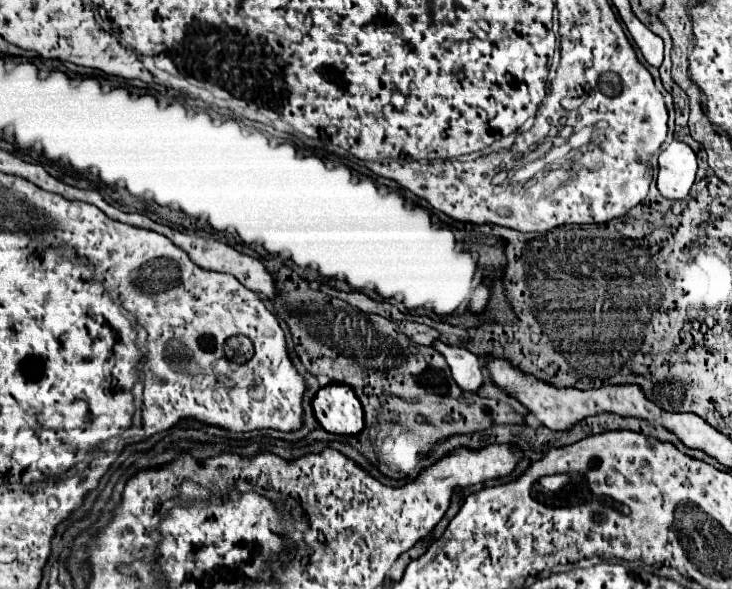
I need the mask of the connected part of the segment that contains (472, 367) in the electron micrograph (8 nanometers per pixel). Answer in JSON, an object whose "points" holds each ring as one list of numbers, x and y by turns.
{"points":[[441,340,433,342,433,348,445,358,445,362,449,364,455,382,469,392,477,392,479,386,483,384,483,372,479,370,479,362,477,356,471,354,465,348,457,348,457,346,449,346]]}

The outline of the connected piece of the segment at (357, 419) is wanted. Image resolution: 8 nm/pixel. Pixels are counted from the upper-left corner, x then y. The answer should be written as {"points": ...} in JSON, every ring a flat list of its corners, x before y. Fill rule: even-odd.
{"points":[[331,382,317,390,313,398,317,422,333,434,359,434,363,430,361,402,347,384]]}

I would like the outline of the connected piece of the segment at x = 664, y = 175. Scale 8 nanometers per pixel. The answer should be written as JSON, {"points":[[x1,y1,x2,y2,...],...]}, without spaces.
{"points":[[673,140,659,156,657,188,669,200,687,198,697,174,697,156,683,144]]}

